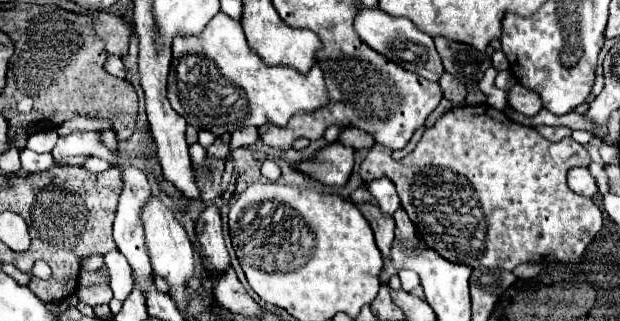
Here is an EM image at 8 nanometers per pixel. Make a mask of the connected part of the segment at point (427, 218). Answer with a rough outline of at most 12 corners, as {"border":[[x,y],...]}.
{"border":[[488,104],[402,160],[374,144],[422,240],[470,268],[582,260],[590,166]]}

